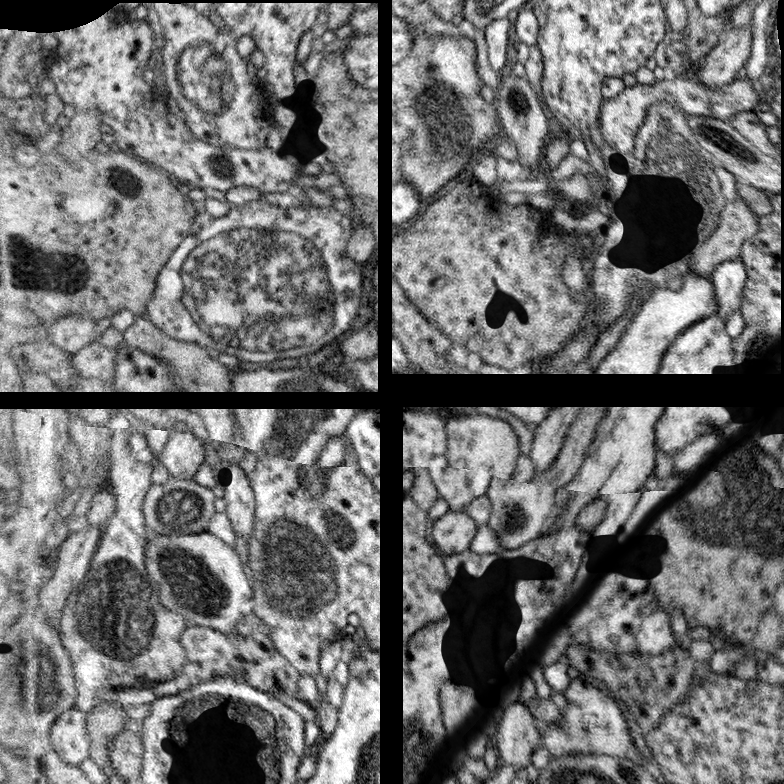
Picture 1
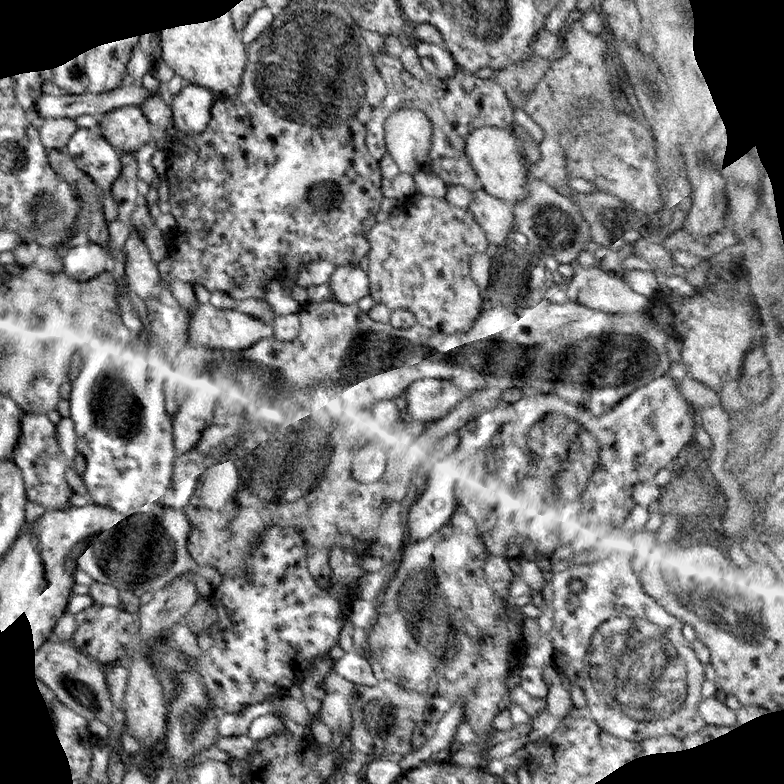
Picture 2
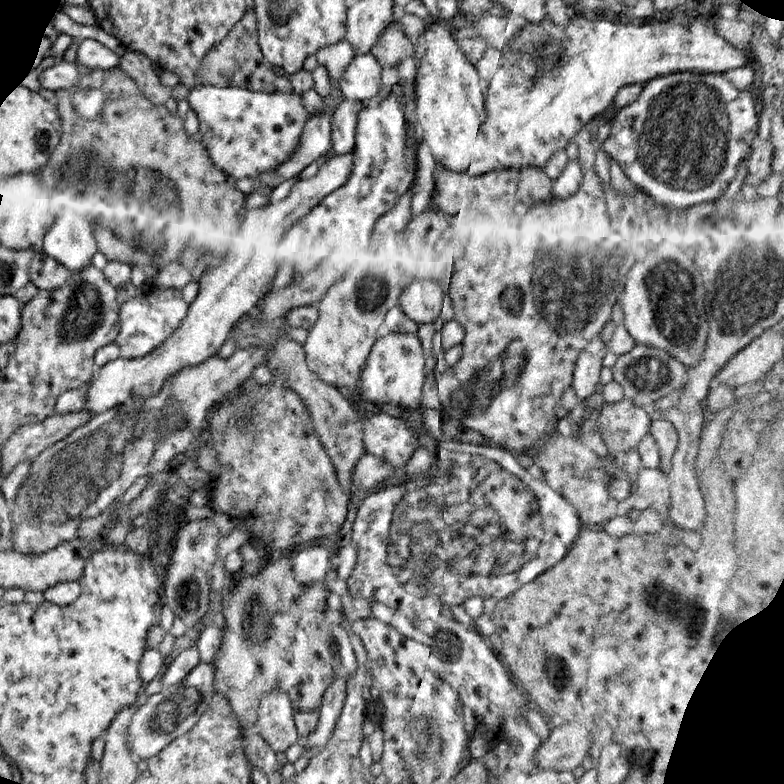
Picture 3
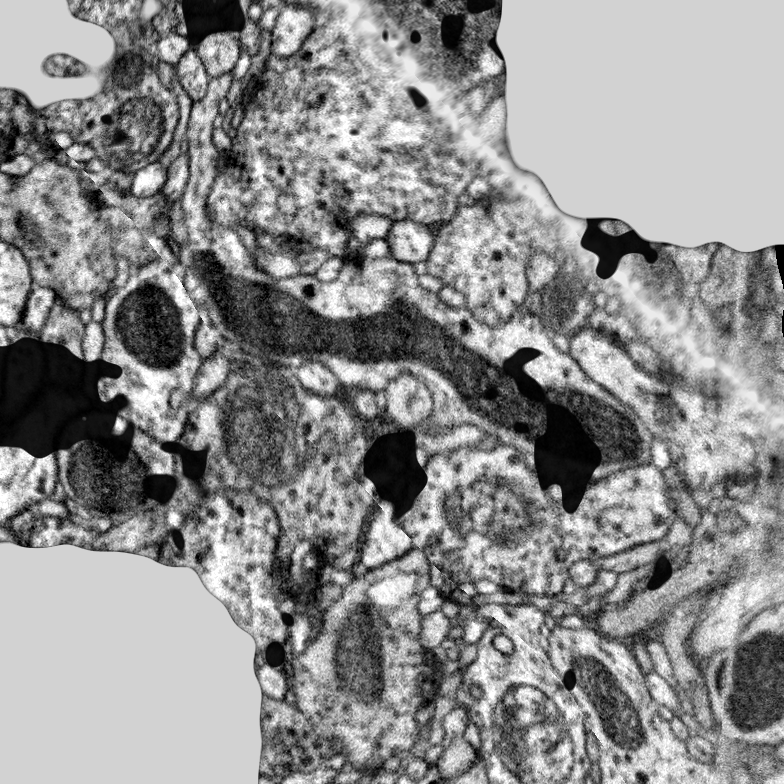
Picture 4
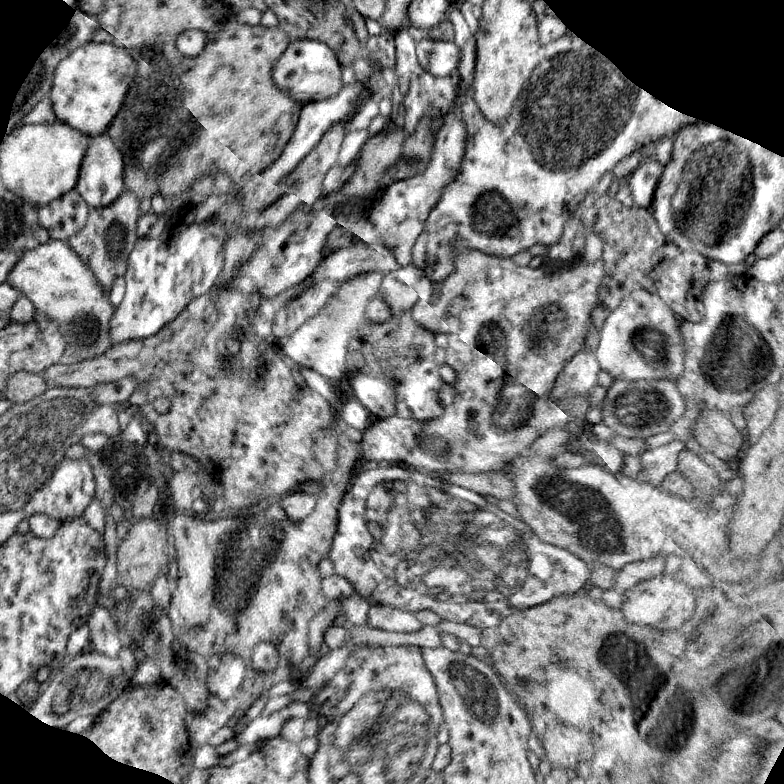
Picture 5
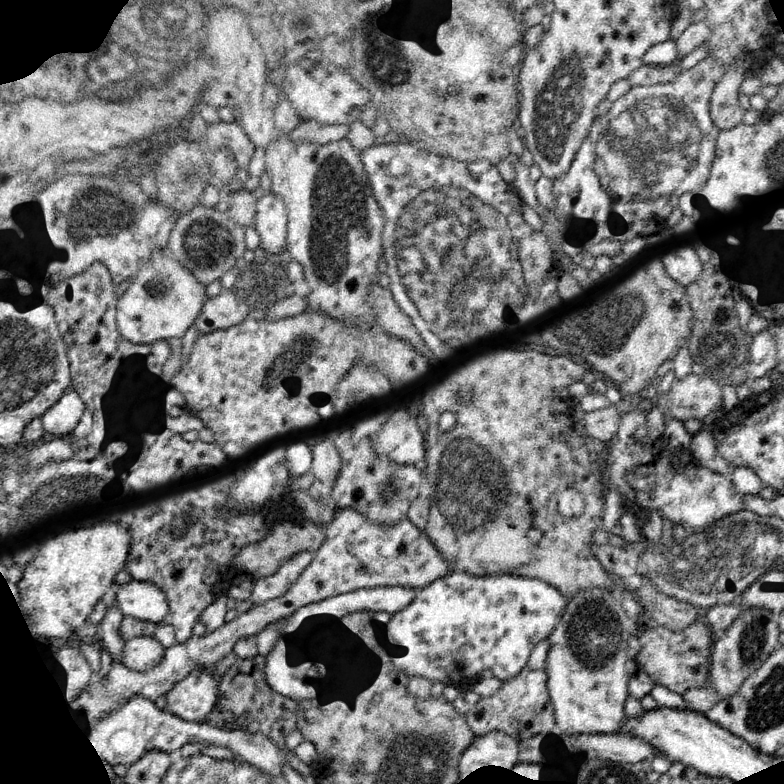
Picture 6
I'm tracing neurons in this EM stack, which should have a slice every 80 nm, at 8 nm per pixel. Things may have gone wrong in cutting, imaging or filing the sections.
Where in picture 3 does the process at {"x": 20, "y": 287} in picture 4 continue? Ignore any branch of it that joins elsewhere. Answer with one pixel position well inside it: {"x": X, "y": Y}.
{"x": 16, "y": 132}

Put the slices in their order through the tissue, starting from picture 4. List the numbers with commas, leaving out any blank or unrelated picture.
4, 2, 6, 5, 1, 3

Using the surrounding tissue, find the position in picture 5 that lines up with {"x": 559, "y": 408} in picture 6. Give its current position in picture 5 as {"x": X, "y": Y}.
{"x": 224, "y": 460}

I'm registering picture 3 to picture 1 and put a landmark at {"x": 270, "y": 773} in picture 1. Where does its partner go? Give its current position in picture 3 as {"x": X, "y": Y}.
{"x": 663, "y": 104}

